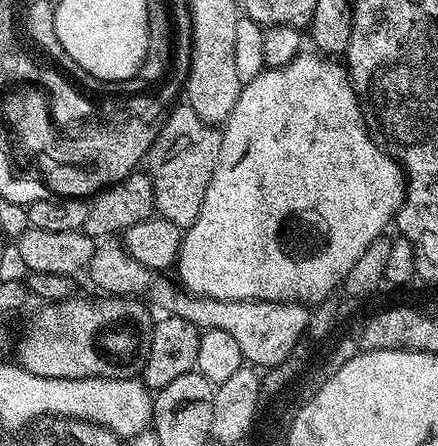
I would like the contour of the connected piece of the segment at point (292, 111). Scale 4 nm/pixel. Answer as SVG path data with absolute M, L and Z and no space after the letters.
M302 53L296 55L287 65L263 70L259 77L242 86L239 101L235 101L235 109L223 124L219 165L215 165L211 185L207 185L207 193L203 193L203 209L195 225L184 228L181 237L175 272L177 271L176 278L180 286L188 294L203 295L206 299L262 299L276 303L319 304L330 298L336 287L338 290L344 284L347 273L351 273L351 265L359 261L359 256L367 250L371 241L386 234L385 226L394 222L398 209L405 202L405 172L369 136L365 119L361 116L361 104L357 101L353 84L349 82L346 68L340 62L320 53L312 54Z

